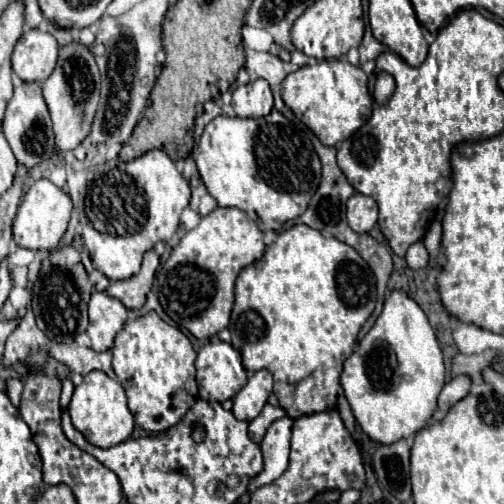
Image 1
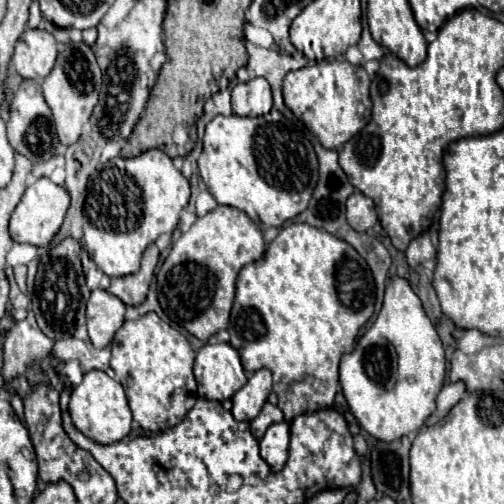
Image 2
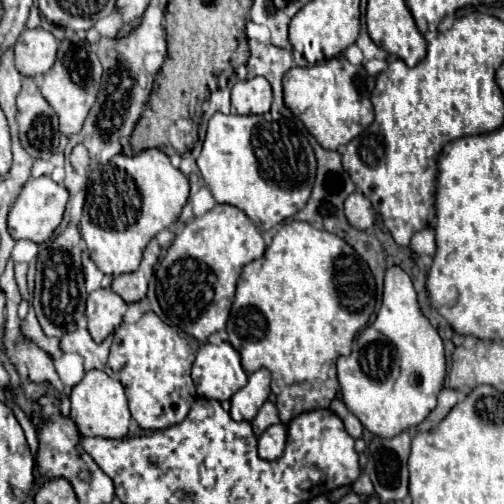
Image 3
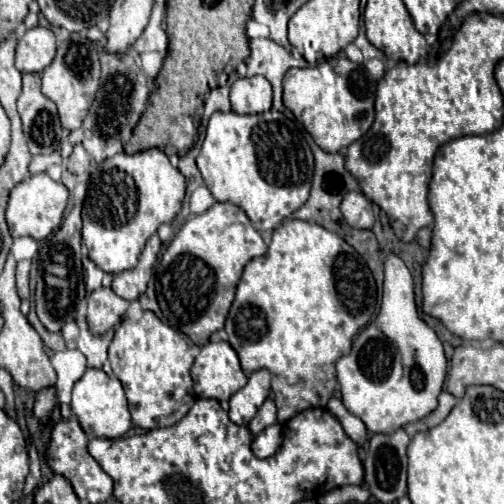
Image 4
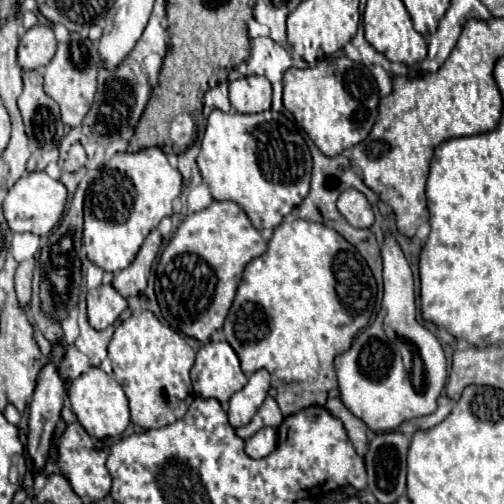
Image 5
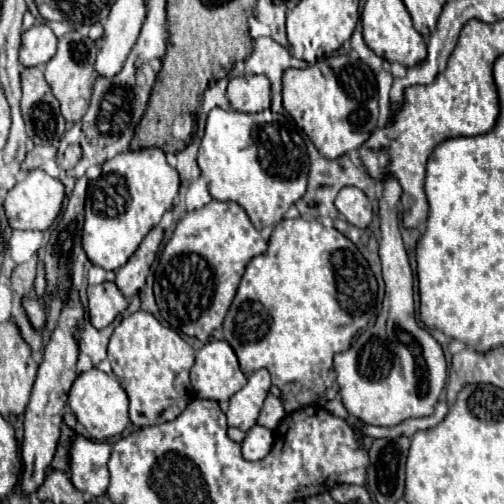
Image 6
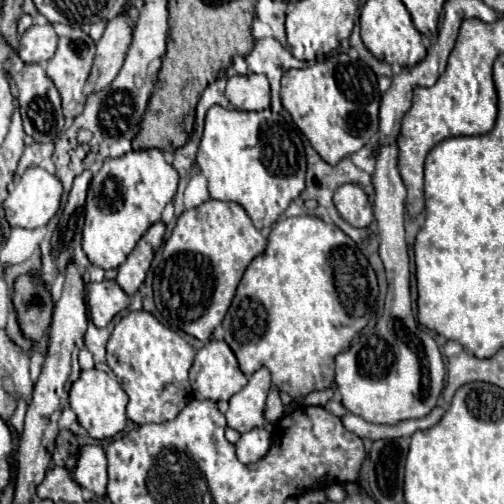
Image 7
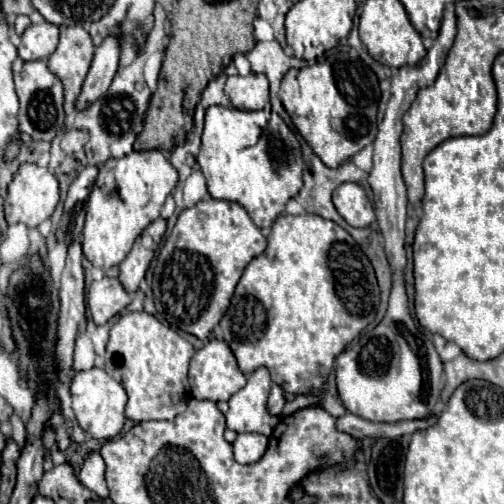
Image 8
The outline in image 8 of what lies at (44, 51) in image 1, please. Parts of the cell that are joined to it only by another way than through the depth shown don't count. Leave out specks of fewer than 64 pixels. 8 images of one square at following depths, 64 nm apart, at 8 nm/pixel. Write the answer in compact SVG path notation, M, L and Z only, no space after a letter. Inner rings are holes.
M50 22L30 24L22 34L18 54L22 60L46 60L58 44L58 26Z

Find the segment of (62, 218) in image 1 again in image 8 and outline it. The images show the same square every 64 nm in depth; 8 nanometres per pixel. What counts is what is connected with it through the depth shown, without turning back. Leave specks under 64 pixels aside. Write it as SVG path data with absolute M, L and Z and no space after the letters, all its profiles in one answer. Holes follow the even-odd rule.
M20 164L18 172L14 174L10 186L8 186L8 196L4 200L4 212L6 212L6 220L8 222L22 222L30 228L38 226L42 220L46 220L60 198L60 186L56 176L48 170L48 168L40 168L36 164Z

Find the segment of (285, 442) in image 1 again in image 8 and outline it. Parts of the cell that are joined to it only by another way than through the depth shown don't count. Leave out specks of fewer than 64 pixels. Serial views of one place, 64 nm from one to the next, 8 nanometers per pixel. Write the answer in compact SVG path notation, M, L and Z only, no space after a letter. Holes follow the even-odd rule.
M238 434L232 446L234 446L234 458L240 464L252 464L264 456L268 448L268 438L260 434Z

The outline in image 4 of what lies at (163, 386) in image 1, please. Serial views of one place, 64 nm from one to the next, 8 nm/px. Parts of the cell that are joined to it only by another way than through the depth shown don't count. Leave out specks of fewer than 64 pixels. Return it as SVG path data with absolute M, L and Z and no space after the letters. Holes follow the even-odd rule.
M146 310L138 322L122 320L108 348L112 370L124 386L132 422L144 430L166 428L184 418L194 404L190 366L194 352L186 340L166 326L154 312Z

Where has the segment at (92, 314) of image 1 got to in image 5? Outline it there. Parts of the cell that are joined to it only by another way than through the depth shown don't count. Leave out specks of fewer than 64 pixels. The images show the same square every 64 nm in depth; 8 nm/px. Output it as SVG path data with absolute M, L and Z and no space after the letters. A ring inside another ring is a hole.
M112 284L88 290L88 320L96 330L104 330L114 324L126 308L128 302L112 288Z

